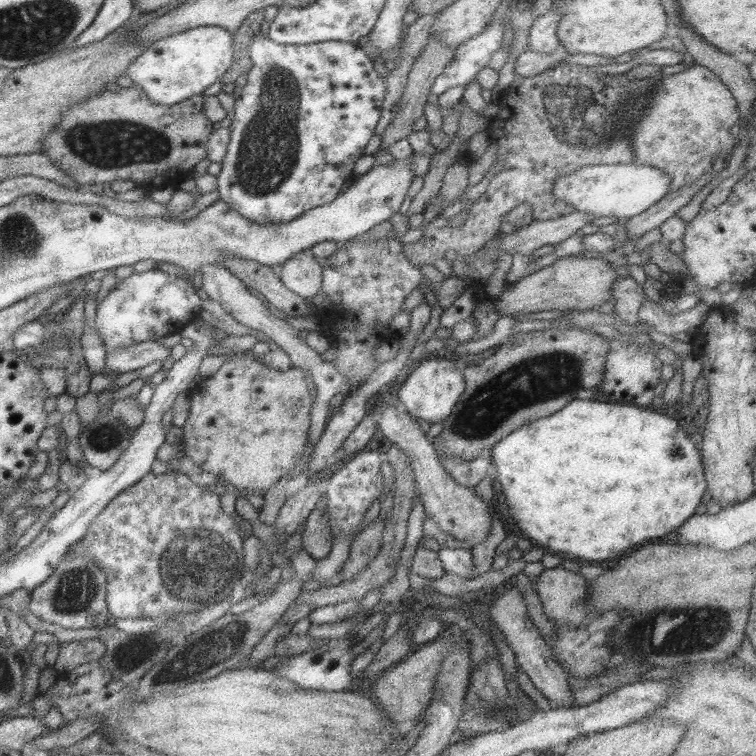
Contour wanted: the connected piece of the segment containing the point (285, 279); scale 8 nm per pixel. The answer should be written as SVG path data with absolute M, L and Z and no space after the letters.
M310 249L295 253L277 269L281 282L291 292L309 300L321 289L322 262L313 257Z

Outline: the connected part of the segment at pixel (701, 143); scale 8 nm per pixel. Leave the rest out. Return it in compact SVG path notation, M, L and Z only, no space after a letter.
M693 64L675 74L660 75L657 80L659 80L657 88L653 90L653 94L649 94L649 106L643 110L637 122L631 122L629 128L633 130L628 130L627 137L631 137L634 164L651 166L665 172L666 176L669 175L669 189L665 192L667 194L669 191L696 182L701 175L711 171L711 164L716 156L721 156L725 160L729 158L738 139L729 137L728 130L739 121L739 111L737 101L733 99L731 91L721 79L699 64Z

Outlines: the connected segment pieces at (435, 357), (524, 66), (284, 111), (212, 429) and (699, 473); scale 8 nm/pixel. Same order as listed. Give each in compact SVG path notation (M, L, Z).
M440 353L424 356L418 364L396 392L396 402L413 419L421 419L429 425L441 423L452 413L453 406L464 392L464 379L456 370L455 362Z
M563 46L557 47L551 53L523 51L515 58L513 74L520 77L530 77L545 71L554 63L560 62L569 54L569 51Z
M258 31L253 36L247 53L251 61L251 69L247 73L245 84L241 87L239 98L234 100L233 118L228 126L229 143L227 143L225 156L220 162L216 190L220 199L226 202L230 209L237 211L237 214L251 222L257 222L261 226L287 224L294 217L302 215L305 210L329 204L339 194L341 184L351 176L355 161L364 155L363 148L373 136L373 128L378 122L385 96L384 80L376 73L372 61L363 49L353 43L324 41L297 46L283 45L272 42L267 36L261 36Z
M230 353L229 359L212 377L191 392L189 413L183 428L183 452L199 468L217 476L223 487L241 488L241 492L266 491L281 476L290 474L301 460L308 443L309 412L312 404L304 370L292 366L266 366L250 353Z
M575 398L558 412L519 427L491 448L490 460L494 477L499 482L509 514L511 514L510 520L515 522L515 526L521 530L522 536L529 539L532 546L540 547L552 554L568 552L577 559L611 560L611 558L619 558L619 556L623 556L621 552L633 550L635 546L641 546L649 540L661 538L661 536L677 530L689 516L695 513L695 508L701 503L701 496L706 488L702 457L695 449L695 444L690 436L683 432L683 429L672 417L624 403L597 402L597 400L593 402Z

